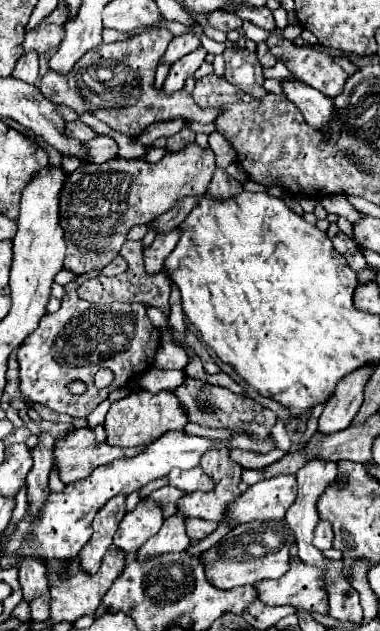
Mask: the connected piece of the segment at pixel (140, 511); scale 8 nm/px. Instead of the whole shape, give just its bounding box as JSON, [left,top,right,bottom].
[114,498,162,552]

